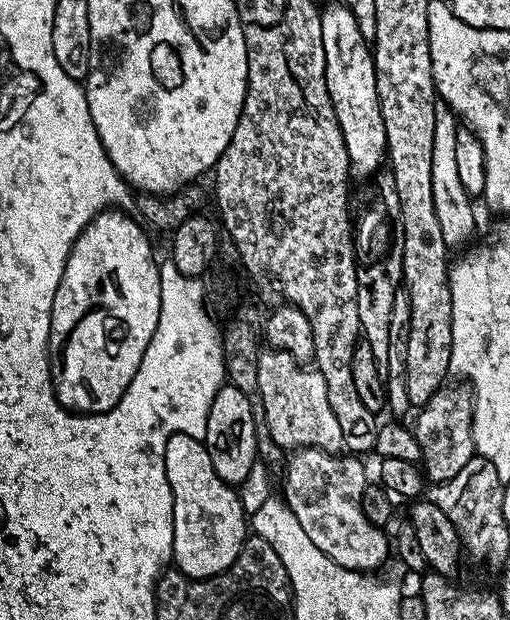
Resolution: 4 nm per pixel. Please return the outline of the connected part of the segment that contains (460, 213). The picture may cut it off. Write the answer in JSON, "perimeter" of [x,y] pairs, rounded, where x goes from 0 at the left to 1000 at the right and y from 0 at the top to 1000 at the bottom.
{"perimeter":[[[855,165],[849,208],[849,337],[857,337],[865,382],[873,382],[878,402],[914,400],[931,373],[931,340],[924,335],[927,324],[904,298],[904,284],[896,279],[896,215],[902,210],[892,181],[875,166]]]}

